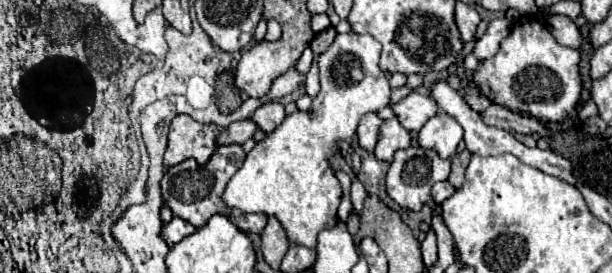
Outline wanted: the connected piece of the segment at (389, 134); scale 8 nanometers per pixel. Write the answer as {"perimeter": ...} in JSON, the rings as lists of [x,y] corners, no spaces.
{"perimeter":[[[386,120],[380,128],[380,142],[374,150],[376,158],[378,160],[384,160],[384,162],[392,162],[392,156],[396,150],[400,148],[408,148],[412,142],[412,136],[410,132],[396,120]]]}

